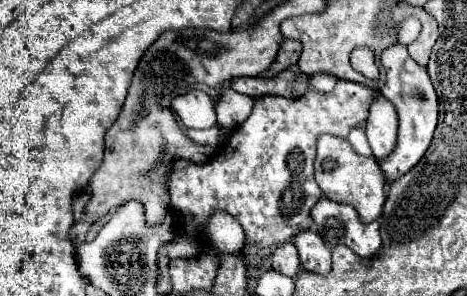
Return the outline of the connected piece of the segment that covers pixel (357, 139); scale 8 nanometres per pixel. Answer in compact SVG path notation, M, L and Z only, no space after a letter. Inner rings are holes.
M351 129L351 133L347 135L347 141L351 143L351 147L359 155L371 155L371 149L369 149L369 143L367 143L367 137L365 137L363 129Z

